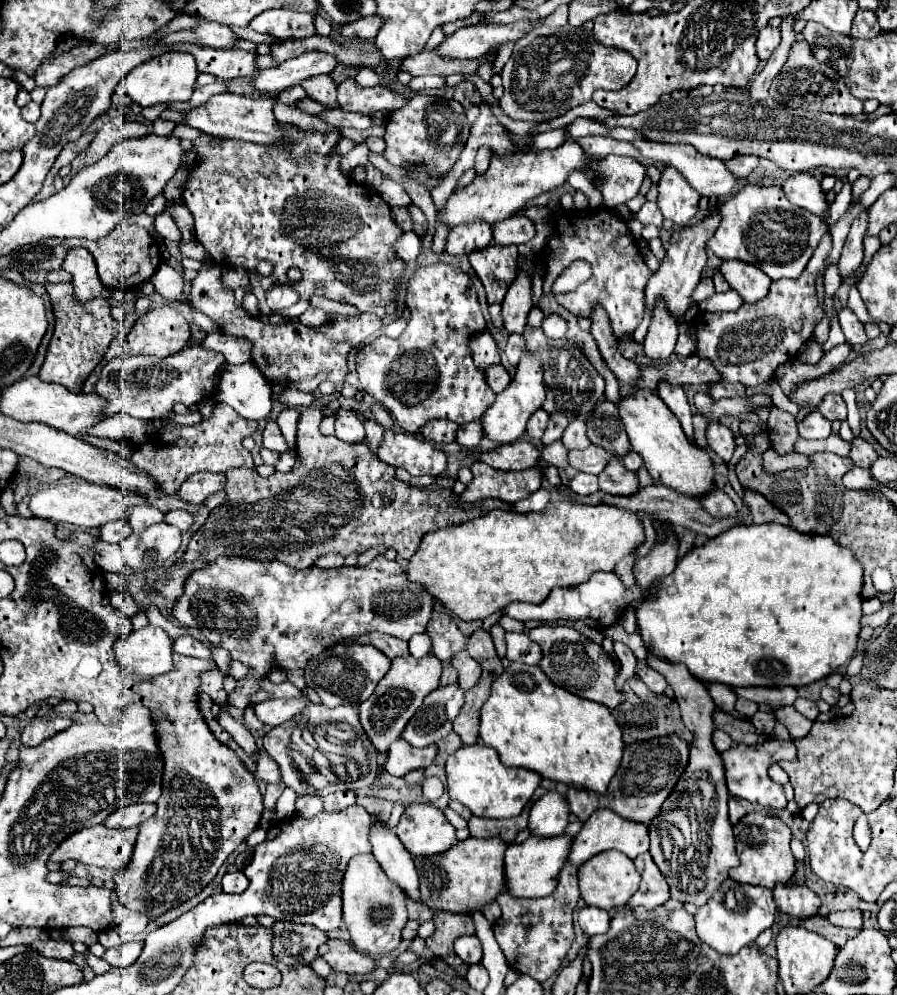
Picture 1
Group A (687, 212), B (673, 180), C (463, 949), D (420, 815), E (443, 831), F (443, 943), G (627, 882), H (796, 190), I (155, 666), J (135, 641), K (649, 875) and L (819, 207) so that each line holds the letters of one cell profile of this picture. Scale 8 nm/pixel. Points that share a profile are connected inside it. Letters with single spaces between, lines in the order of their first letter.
A B
C
D E
F
G
H L
I J
K

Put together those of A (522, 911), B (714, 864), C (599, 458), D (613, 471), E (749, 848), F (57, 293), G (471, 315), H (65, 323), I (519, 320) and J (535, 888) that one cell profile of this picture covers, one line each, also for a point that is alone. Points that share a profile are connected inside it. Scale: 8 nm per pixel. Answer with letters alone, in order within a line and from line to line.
A
B
C
D
E
F H
G
I
J

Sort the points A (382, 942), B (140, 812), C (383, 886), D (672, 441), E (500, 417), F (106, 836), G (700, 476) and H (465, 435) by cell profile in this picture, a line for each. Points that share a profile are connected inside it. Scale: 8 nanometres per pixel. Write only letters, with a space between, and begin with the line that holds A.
A C
B
D G
E
F
H

